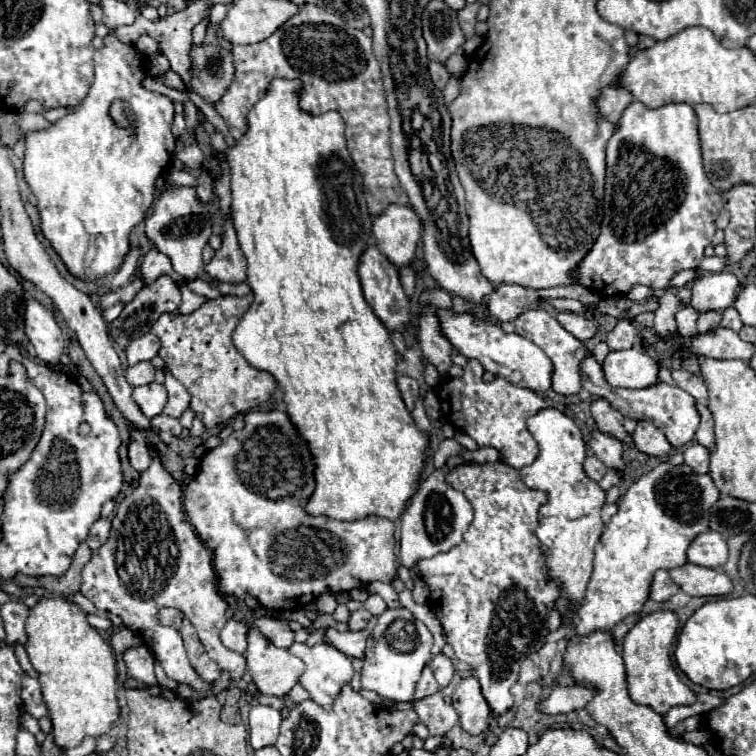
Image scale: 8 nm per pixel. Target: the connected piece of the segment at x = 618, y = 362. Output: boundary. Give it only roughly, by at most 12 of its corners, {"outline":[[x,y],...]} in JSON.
{"outline":[[631,348],[611,350],[605,380],[621,388],[657,382],[657,362]]}

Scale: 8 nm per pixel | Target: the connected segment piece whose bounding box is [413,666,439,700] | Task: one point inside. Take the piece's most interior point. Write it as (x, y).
(427, 684)

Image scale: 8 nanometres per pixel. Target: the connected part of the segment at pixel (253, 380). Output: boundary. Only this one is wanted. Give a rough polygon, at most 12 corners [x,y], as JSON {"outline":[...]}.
{"outline":[[253,294],[161,314],[151,332],[189,408],[215,428],[267,402],[231,342]]}

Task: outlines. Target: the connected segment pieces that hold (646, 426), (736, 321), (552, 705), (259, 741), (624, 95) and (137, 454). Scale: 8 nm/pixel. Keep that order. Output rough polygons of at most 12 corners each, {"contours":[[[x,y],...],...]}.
{"contours":[[[639,420],[631,438],[649,456],[671,450],[665,434],[649,420]],[[733,306],[721,312],[719,326],[739,332],[743,322]],[[573,684],[555,686],[539,702],[545,714],[563,714],[585,708],[593,688]],[[271,706],[249,712],[249,744],[253,750],[273,746],[281,712]],[[603,88],[597,110],[617,124],[633,96],[623,88]],[[131,440],[129,462],[137,472],[153,462],[143,442]]]}

